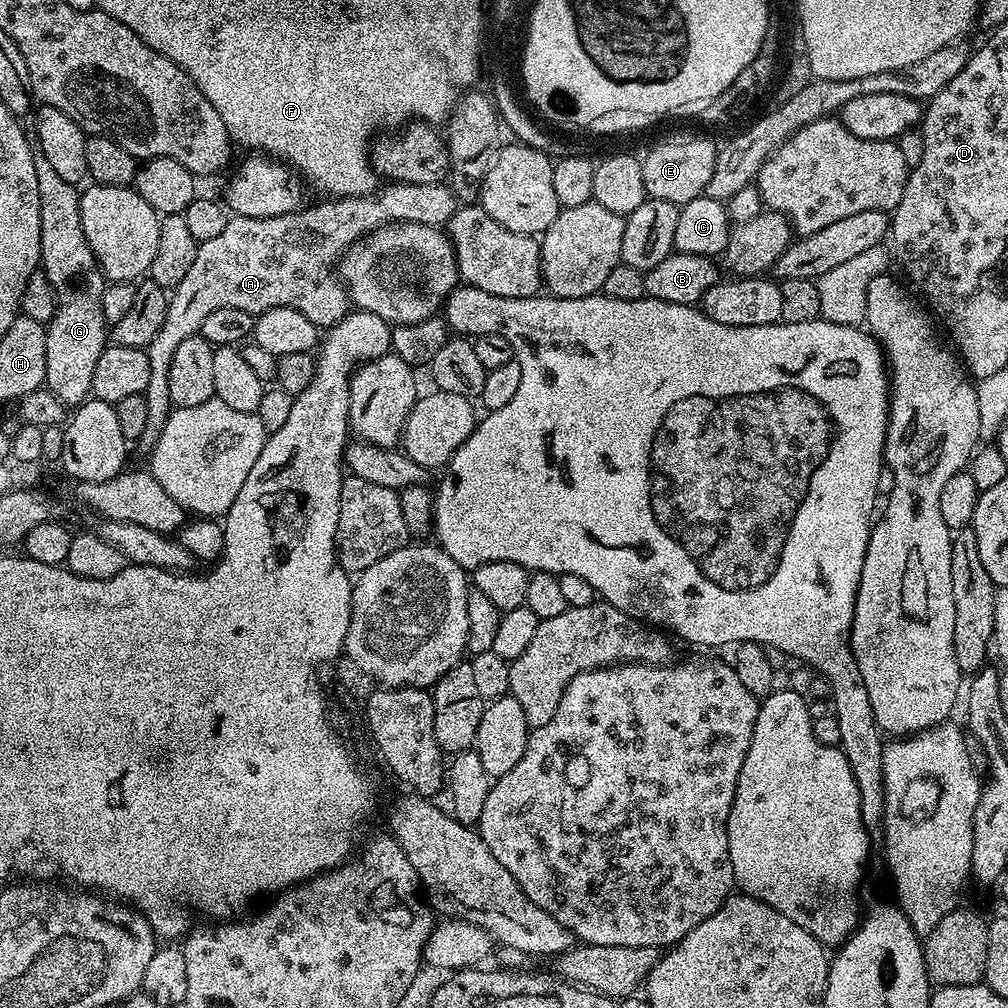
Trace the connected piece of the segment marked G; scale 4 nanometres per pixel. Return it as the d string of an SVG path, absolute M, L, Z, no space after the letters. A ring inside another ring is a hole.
M34 155L34 175L38 178L38 214L40 215L40 263L44 276L52 287L56 299L56 313L48 319L44 333L46 334L46 378L44 384L69 406L79 405L89 399L94 378L94 365L106 346L110 332L102 314L102 294L106 277L96 260L94 250L90 250L90 242L86 242L86 234L82 234L82 218L80 217L80 192L77 185L66 182L46 162L46 158Z

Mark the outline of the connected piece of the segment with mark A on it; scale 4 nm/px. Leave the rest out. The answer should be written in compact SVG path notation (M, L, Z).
M388 182L369 196L324 198L319 202L321 204L312 204L309 208L304 206L294 212L283 212L277 216L264 218L232 214L229 215L226 230L222 230L222 234L199 241L194 262L186 278L182 278L182 282L178 282L178 286L171 289L166 322L162 322L162 330L154 334L154 342L150 342L146 349L150 358L150 382L143 395L146 398L146 422L142 433L145 445L155 444L168 413L174 407L170 398L170 358L174 356L174 350L178 350L179 343L186 342L186 338L199 333L202 322L213 310L234 306L238 310L259 314L274 306L290 306L294 310L302 310L302 314L306 314L306 318L310 318L310 322L314 322L317 329L327 330L350 310L348 292L334 271L334 265L354 241L379 228L381 224L418 222L444 226L458 207L455 194L444 182L438 184Z

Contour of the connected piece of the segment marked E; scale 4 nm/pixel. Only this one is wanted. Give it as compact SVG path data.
M692 136L689 140L672 140L669 144L660 144L657 148L650 149L645 156L642 156L642 178L644 179L645 193L653 200L674 202L681 206L694 198L703 196L710 178L714 178L714 162L717 151L718 144L707 140L704 136Z

